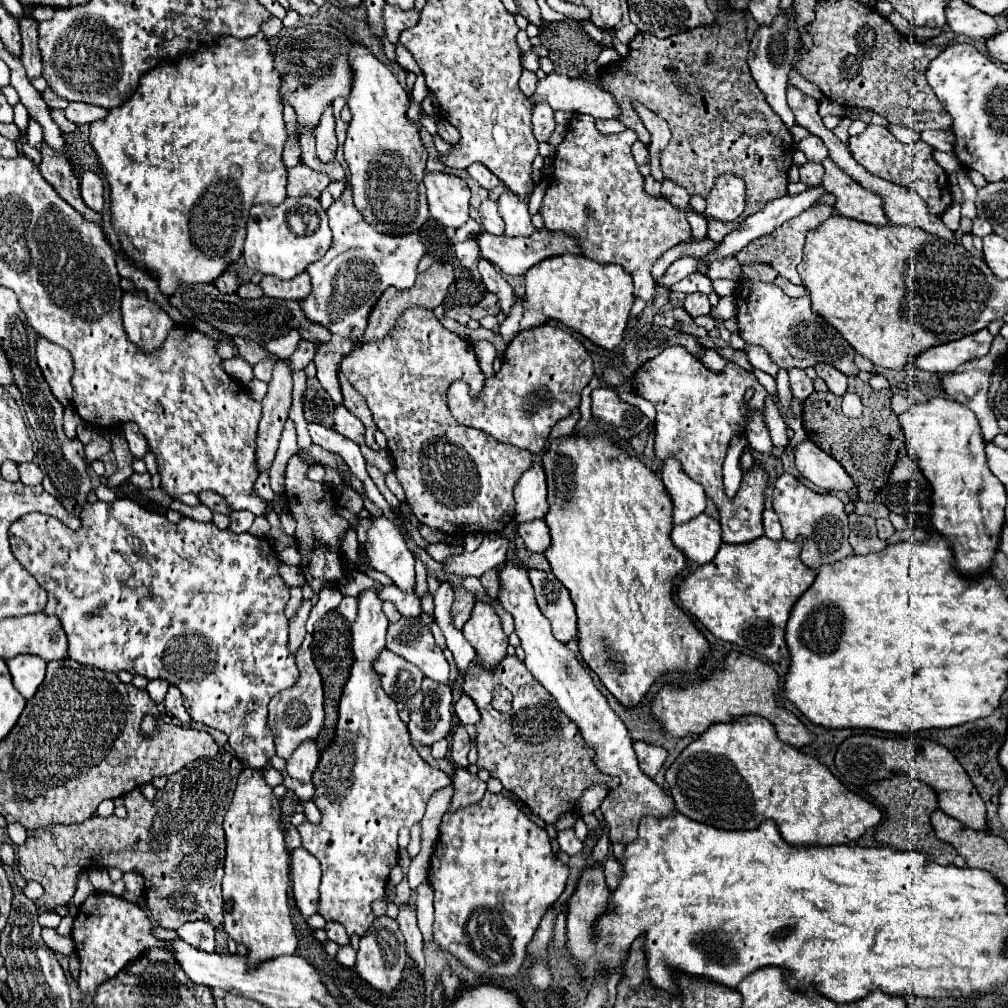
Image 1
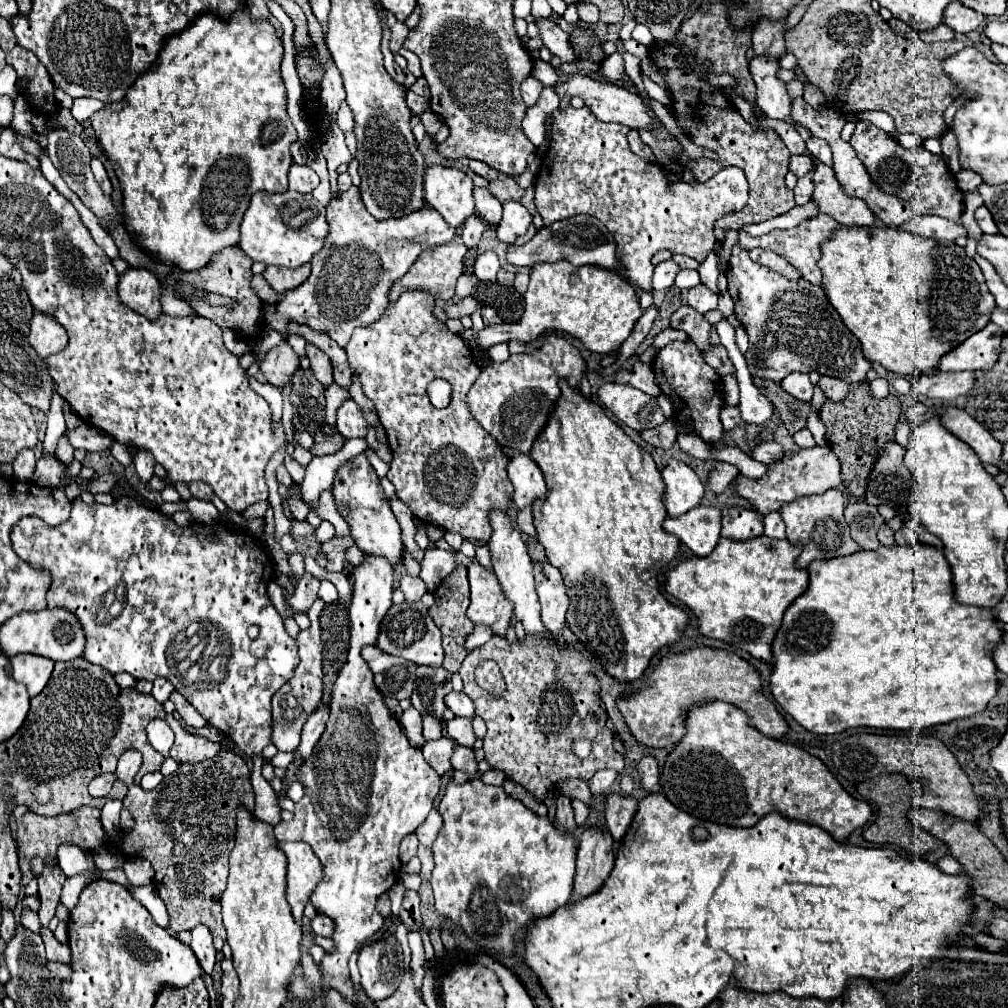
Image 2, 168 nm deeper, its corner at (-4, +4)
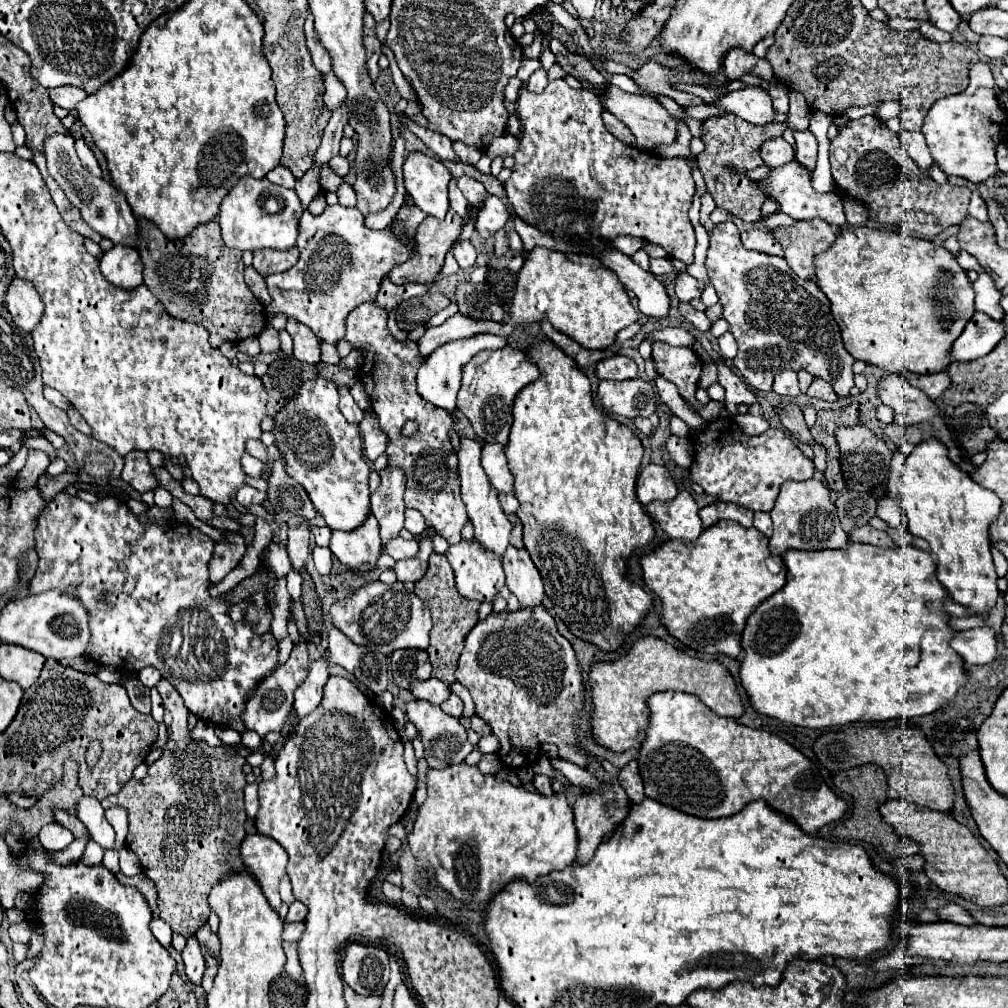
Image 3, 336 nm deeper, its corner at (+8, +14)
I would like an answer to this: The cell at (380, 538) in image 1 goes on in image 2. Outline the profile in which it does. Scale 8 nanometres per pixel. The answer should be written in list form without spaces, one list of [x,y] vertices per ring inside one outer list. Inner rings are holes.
[[[358,455],[350,459],[346,465],[342,465],[334,479],[334,497],[336,503],[344,505],[344,519],[352,529],[352,537],[356,545],[372,557],[384,557],[390,565],[402,565],[404,559],[404,543],[402,543],[402,531],[400,525],[390,509],[388,499],[384,497],[384,491],[380,487],[380,479],[374,471],[374,467],[368,463],[366,455]]]

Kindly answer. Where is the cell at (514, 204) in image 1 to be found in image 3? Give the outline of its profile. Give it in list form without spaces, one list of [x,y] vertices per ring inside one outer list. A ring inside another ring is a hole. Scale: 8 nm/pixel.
[[[486,197],[482,209],[478,211],[478,219],[476,219],[476,231],[480,233],[480,237],[488,239],[492,237],[498,229],[502,229],[508,221],[508,211],[506,205],[500,197]]]

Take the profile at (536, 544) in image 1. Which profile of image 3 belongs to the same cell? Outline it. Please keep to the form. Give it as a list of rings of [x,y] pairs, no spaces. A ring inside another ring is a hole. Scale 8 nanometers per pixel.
[[[500,493],[500,505],[502,505],[504,513],[510,515],[510,513],[516,513],[516,509],[518,509],[518,499],[516,499],[514,493]]]

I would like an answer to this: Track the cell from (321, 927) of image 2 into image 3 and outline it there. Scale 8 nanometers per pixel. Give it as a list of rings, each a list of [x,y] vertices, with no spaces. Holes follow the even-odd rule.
[[[300,901],[290,903],[290,909],[288,909],[288,915],[286,915],[286,921],[304,921],[306,911],[308,911],[308,909],[304,909],[304,903],[300,903]]]

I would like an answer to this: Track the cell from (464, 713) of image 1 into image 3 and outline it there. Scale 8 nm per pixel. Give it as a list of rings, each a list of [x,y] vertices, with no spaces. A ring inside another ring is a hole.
[[[426,679],[426,681],[414,681],[410,685],[410,693],[416,699],[424,699],[430,701],[432,705],[440,705],[450,695],[450,689],[438,679]]]

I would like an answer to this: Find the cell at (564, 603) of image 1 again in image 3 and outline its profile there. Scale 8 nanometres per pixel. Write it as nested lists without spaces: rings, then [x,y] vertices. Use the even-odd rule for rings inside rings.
[[[508,545],[502,557],[502,565],[506,573],[506,587],[510,589],[512,595],[518,597],[522,607],[532,607],[542,603],[544,583],[526,549],[516,549]]]

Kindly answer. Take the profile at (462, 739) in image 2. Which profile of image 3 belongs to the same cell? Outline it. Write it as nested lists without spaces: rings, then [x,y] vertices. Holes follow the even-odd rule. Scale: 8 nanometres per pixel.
[[[450,693],[450,697],[440,705],[442,707],[442,711],[444,713],[448,713],[448,715],[454,715],[454,717],[460,717],[462,715],[462,699],[458,697],[458,695],[454,695],[454,693]]]

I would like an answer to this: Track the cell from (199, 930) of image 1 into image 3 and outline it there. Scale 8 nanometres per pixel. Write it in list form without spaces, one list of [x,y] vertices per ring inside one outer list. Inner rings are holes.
[[[188,937],[188,943],[186,943],[186,949],[182,951],[182,959],[184,959],[184,971],[186,971],[186,977],[192,985],[200,985],[202,981],[202,973],[204,973],[204,957],[200,953],[200,945],[196,941],[196,937]]]

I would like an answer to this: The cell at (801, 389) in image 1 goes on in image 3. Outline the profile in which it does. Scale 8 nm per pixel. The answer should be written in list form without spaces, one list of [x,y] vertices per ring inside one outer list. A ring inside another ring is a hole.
[[[780,371],[774,379],[774,393],[778,395],[788,395],[788,397],[798,397],[800,389],[798,389],[798,377],[796,371]]]

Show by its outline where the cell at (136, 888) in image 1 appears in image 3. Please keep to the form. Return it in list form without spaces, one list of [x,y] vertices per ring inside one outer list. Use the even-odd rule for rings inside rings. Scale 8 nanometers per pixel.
[[[122,849],[120,851],[120,873],[126,875],[126,877],[134,877],[134,875],[142,873],[140,861],[130,849]]]

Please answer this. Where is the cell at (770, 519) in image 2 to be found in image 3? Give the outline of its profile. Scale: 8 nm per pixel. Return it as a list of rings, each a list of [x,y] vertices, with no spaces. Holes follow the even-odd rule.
[[[754,513],[754,527],[762,531],[766,537],[772,535],[772,519],[768,513]]]

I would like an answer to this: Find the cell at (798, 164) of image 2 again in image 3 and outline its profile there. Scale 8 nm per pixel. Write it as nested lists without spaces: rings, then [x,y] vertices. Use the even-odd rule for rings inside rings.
[[[776,137],[762,143],[760,157],[768,167],[782,167],[794,159],[794,149],[782,137]]]

